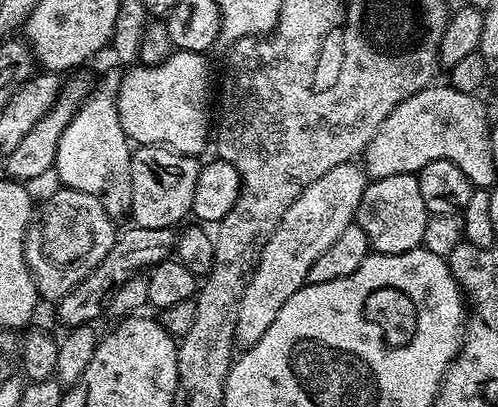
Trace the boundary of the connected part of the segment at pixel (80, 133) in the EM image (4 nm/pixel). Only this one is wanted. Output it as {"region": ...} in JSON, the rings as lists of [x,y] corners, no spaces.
{"region":[[[119,72],[106,74],[100,93],[93,92],[80,106],[80,110],[72,116],[72,122],[68,124],[66,131],[62,131],[62,139],[58,139],[58,153],[54,166],[57,178],[72,177],[71,188],[86,191],[100,198],[104,209],[114,219],[119,218],[119,213],[127,214],[132,208],[132,149],[116,109],[115,97],[120,81]]]}

